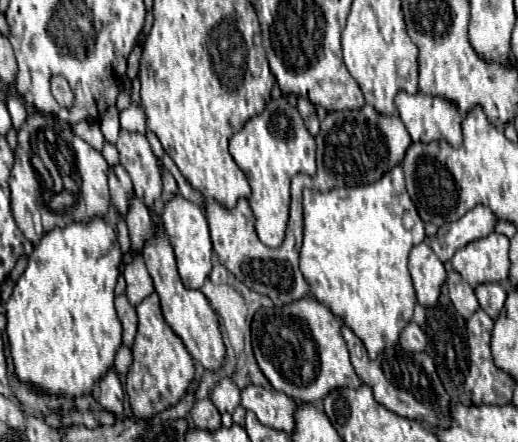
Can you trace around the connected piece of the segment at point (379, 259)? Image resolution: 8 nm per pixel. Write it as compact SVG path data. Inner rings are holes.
M396 165L392 171L388 171L380 181L372 183L372 185L360 185L360 187L346 187L346 189L332 189L332 191L326 191L326 193L320 193L320 191L314 191L314 189L306 189L304 191L304 245L302 245L302 251L300 251L300 269L302 269L302 275L314 295L316 301L320 301L322 305L326 305L344 325L348 325L364 343L370 359L376 359L386 347L394 347L398 343L398 337L400 337L400 331L412 321L412 313L414 313L414 305L416 305L416 293L414 293L414 285L412 285L412 279L410 279L410 273L408 273L408 253L414 245L422 243L424 241L424 223L416 211L416 205L414 201L410 199L408 191L406 191L406 183L404 183L404 171L402 171L402 165ZM404 217L412 217L412 227L406 227L404 225Z

